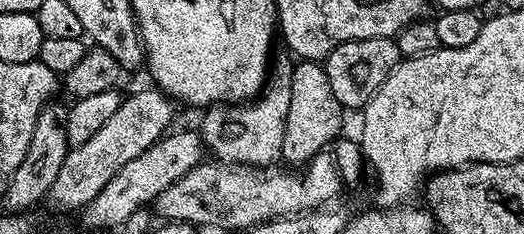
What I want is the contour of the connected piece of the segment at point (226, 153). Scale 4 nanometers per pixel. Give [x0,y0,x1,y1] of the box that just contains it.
[200,57,293,166]

